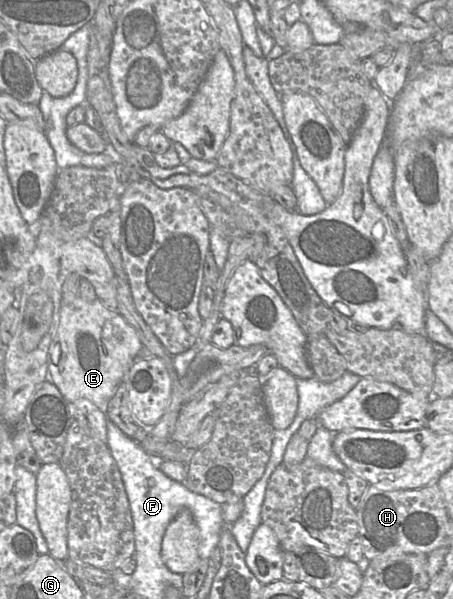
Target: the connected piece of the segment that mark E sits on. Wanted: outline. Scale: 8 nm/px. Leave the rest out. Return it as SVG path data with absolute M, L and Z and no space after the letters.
M77 296L70 303L62 303L59 325L48 353L48 377L69 403L89 400L106 412L108 402L125 380L142 346L136 330L117 311L107 308L98 298L86 301Z

